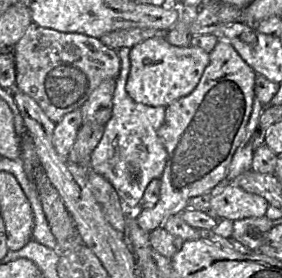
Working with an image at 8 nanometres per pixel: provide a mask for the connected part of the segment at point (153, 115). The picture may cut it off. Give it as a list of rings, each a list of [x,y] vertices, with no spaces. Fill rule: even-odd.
[[[120,48],[117,51],[121,67],[113,94],[112,116],[105,125],[104,134],[92,152],[88,165],[113,185],[122,202],[134,209],[141,208],[141,201],[149,183],[162,177],[168,152],[158,136],[158,130],[165,121],[166,108],[137,103],[126,91],[130,49]]]

